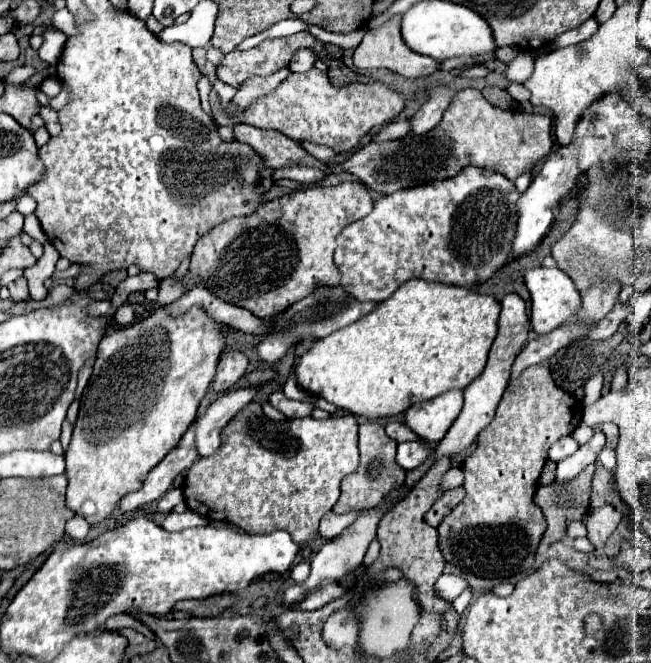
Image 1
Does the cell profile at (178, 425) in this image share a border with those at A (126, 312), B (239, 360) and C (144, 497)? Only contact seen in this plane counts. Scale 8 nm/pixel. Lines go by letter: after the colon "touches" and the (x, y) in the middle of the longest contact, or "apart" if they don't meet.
A: touches (127, 325)
B: touches (216, 368)
C: touches (151, 469)

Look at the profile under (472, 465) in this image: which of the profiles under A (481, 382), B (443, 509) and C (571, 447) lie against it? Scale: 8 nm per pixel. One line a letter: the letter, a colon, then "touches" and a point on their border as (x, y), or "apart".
A: touches (493, 415)
B: touches (454, 506)
C: touches (553, 444)

